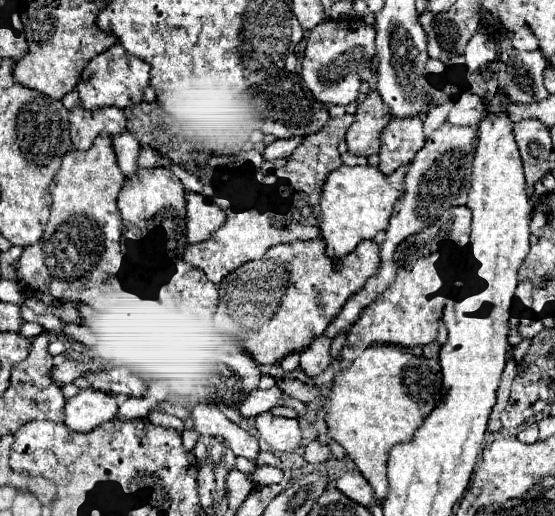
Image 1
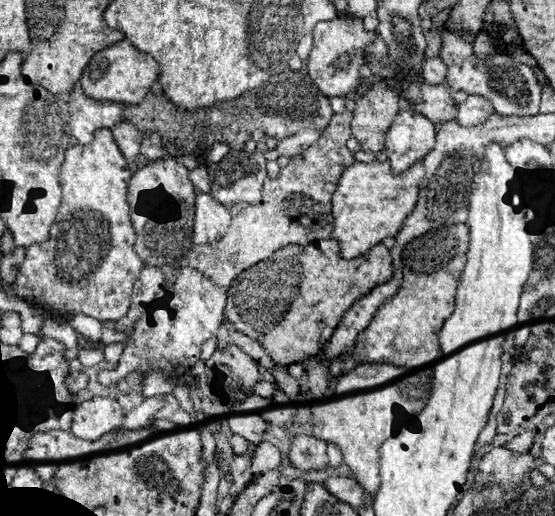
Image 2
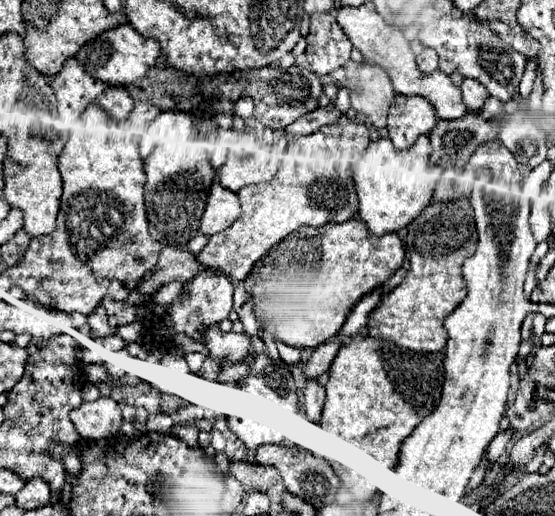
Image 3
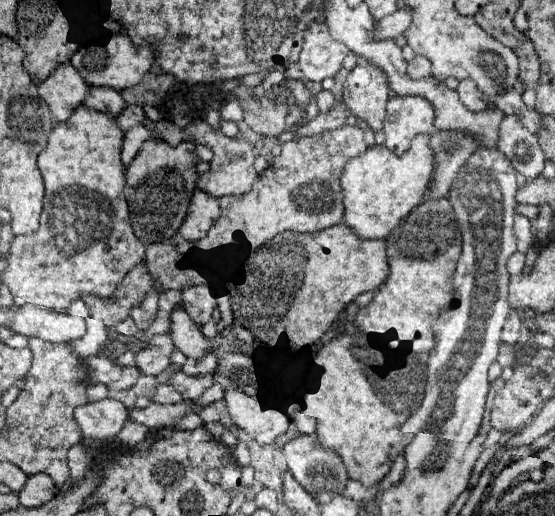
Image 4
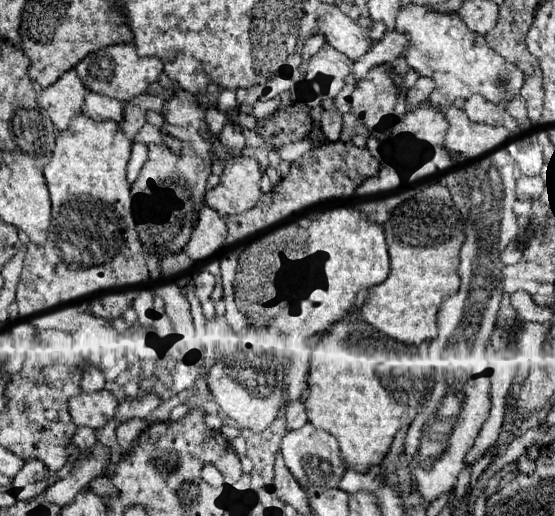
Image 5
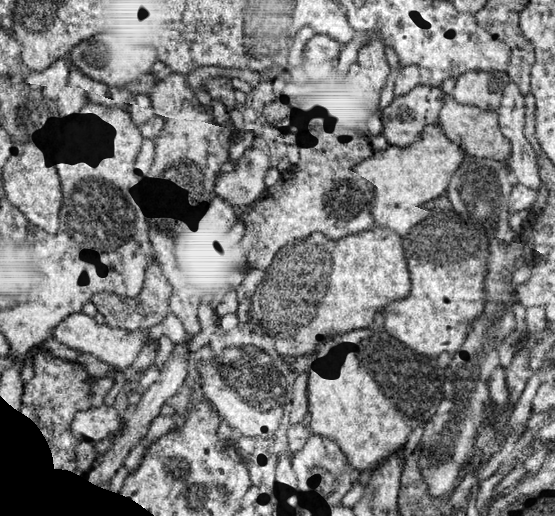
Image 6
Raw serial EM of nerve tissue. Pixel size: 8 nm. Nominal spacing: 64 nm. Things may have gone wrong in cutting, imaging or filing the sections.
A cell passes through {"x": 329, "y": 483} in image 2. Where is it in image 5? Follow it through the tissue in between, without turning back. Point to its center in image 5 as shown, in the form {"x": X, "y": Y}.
{"x": 333, "y": 507}

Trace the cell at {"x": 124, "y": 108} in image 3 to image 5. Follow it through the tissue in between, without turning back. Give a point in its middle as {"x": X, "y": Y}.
{"x": 97, "y": 108}

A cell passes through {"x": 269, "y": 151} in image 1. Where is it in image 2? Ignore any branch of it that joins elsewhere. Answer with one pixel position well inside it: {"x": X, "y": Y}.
{"x": 294, "y": 146}

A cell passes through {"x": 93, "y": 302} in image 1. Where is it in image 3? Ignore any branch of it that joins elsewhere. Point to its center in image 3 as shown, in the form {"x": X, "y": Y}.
{"x": 101, "y": 248}

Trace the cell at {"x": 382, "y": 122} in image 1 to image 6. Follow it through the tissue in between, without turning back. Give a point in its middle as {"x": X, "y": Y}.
{"x": 366, "y": 78}

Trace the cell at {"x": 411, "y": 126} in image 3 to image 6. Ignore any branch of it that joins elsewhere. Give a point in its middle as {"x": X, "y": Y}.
{"x": 405, "y": 119}

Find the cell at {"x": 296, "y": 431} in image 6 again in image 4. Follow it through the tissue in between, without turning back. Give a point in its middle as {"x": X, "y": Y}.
{"x": 306, "y": 422}

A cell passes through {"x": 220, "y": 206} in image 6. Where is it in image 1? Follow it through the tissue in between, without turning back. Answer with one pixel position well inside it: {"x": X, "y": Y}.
{"x": 203, "y": 219}

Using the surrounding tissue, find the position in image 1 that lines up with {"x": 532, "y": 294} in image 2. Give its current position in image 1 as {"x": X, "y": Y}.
{"x": 533, "y": 273}

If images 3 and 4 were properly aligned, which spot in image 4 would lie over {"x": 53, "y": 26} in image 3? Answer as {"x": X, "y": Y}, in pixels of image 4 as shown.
{"x": 47, "y": 33}

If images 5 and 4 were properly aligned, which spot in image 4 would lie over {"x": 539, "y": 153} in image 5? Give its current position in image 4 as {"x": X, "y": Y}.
{"x": 540, "y": 162}

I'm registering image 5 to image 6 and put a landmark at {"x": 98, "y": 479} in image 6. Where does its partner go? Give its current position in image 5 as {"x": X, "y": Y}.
{"x": 92, "y": 468}

